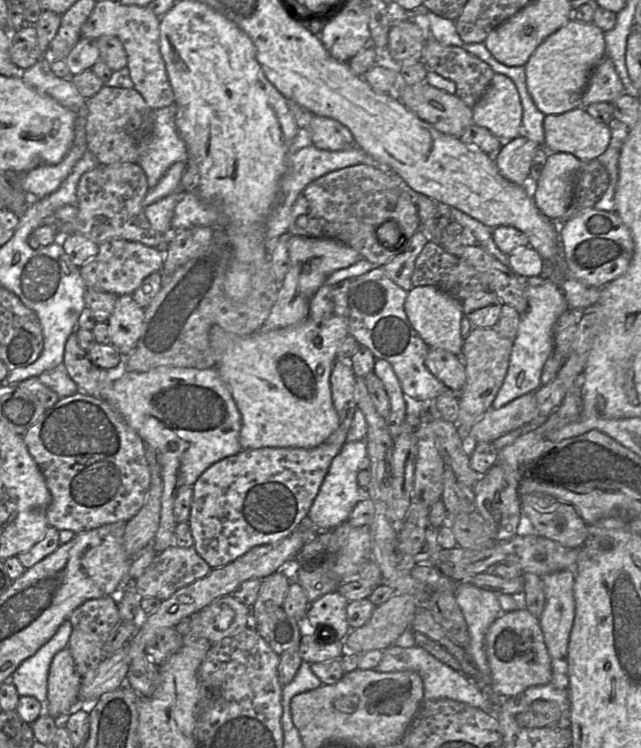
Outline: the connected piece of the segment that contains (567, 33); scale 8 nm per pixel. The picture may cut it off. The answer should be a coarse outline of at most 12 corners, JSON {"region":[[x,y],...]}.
{"region":[[571,19],[524,66],[546,116],[580,107],[604,32]]}

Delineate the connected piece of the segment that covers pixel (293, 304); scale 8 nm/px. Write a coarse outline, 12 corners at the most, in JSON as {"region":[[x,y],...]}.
{"region":[[291,235],[288,271],[258,330],[303,322],[326,278],[362,259],[330,238]]}

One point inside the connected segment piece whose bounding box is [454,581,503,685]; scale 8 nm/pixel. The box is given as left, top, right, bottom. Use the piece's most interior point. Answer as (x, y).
(480, 607)

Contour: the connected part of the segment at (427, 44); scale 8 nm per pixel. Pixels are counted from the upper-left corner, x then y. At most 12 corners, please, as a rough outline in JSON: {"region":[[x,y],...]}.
{"region":[[427,37],[421,61],[472,108],[495,72],[464,49]]}

